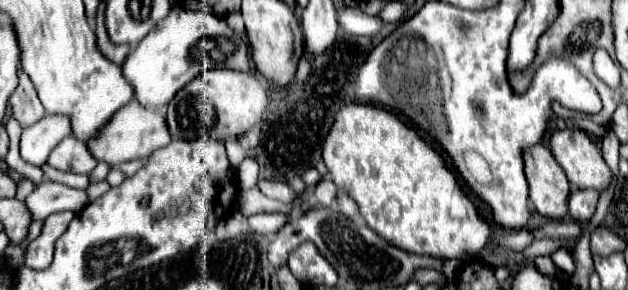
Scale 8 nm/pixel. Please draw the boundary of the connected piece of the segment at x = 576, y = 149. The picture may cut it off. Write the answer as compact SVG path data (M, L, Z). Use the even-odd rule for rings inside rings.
M575 125L555 129L551 133L551 153L573 187L603 191L611 183L611 171L587 131Z

